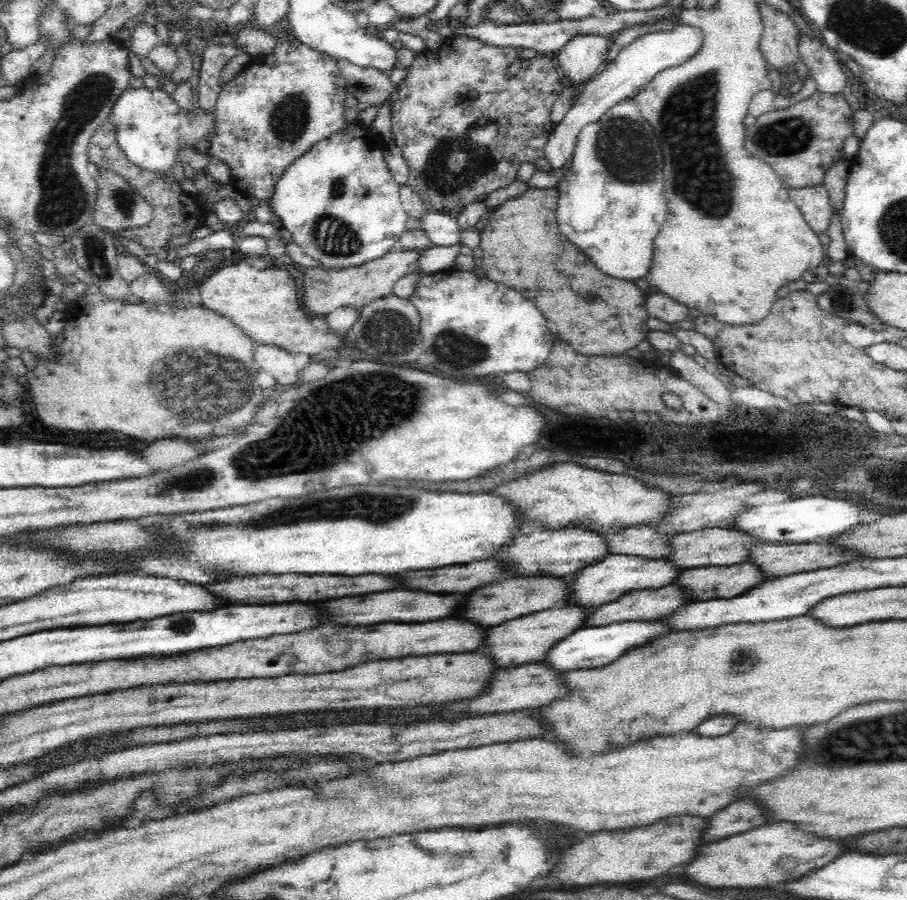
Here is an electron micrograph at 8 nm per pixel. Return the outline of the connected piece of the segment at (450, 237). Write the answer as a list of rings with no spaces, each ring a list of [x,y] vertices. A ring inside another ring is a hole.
[[[428,211],[422,218],[423,231],[436,246],[452,246],[460,243],[460,233],[462,232],[458,219],[452,218],[448,214],[437,214]]]

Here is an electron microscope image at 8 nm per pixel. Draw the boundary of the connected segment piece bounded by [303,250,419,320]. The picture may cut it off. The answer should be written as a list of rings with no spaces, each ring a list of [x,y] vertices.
[[[388,251],[376,260],[348,268],[308,268],[304,273],[304,307],[312,314],[320,315],[322,320],[327,314],[340,307],[350,307],[360,310],[373,300],[384,295],[392,295],[392,286],[407,274],[419,271],[419,251]]]

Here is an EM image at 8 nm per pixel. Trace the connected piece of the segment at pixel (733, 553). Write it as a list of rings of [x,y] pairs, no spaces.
[[[707,528],[691,533],[674,534],[674,537],[668,538],[671,544],[671,552],[667,560],[672,562],[678,569],[694,569],[708,566],[733,566],[741,563],[749,563],[752,558],[751,550],[762,544],[759,538],[735,530],[732,528]]]

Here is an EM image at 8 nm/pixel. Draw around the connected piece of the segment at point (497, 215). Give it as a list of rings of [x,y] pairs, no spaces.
[[[529,187],[521,196],[491,209],[489,222],[480,232],[480,243],[473,250],[476,266],[484,270],[486,278],[522,293],[544,315],[548,330],[564,338],[578,354],[622,355],[648,334],[645,292],[632,281],[602,276],[568,242],[557,222],[557,200],[557,188]]]

